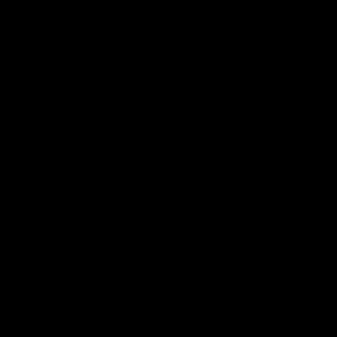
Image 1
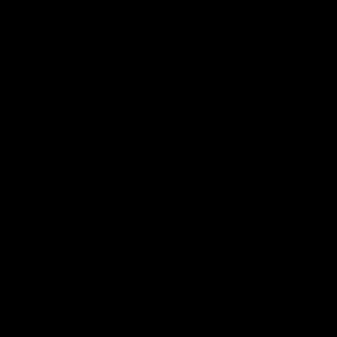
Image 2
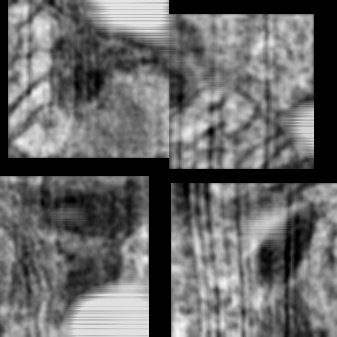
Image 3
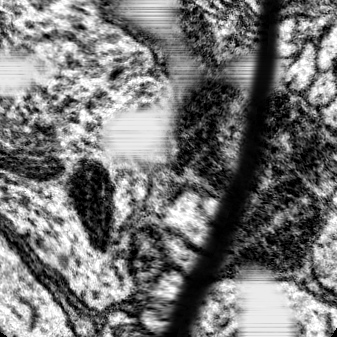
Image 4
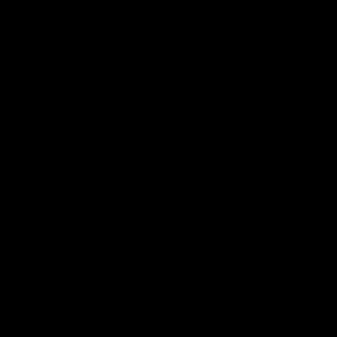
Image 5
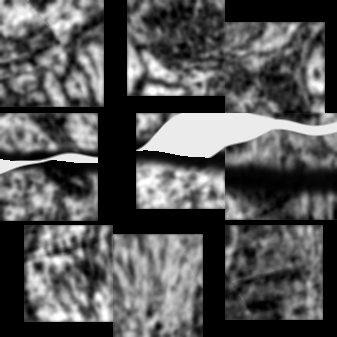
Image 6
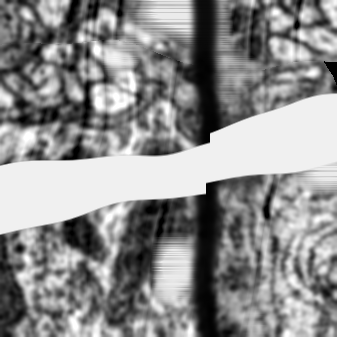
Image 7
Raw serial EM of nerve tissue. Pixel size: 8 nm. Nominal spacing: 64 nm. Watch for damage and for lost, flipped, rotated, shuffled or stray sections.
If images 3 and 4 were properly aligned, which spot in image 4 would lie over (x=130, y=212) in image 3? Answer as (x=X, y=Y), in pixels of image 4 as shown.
(x=185, y=113)

